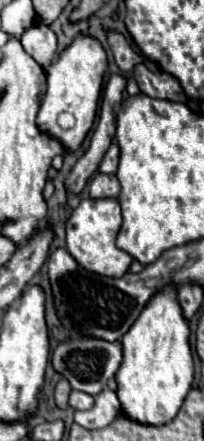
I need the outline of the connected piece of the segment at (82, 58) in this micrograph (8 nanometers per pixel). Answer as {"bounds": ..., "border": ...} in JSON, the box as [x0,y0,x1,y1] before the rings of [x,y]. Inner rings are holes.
{"bounds":[38,33,108,151],"border":[[[78,33],[74,41],[60,53],[60,59],[46,69],[48,91],[42,99],[42,107],[38,113],[38,127],[42,127],[42,131],[50,131],[50,135],[60,139],[62,145],[70,151],[82,145],[86,133],[90,131],[92,123],[96,120],[98,99],[100,99],[102,79],[104,79],[106,69],[108,69],[108,55],[102,43],[86,33]],[[62,113],[70,113],[74,117],[72,127],[66,129],[58,123],[58,117]]]}

